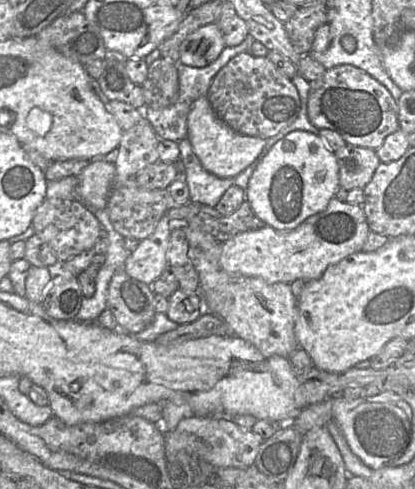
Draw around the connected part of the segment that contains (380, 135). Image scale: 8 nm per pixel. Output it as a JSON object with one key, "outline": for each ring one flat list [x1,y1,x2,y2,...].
{"outline":[[351,64,326,69,318,79,309,81,307,115,318,129,338,133,347,145,378,149,387,136,399,129,399,108,391,93,363,69]]}

